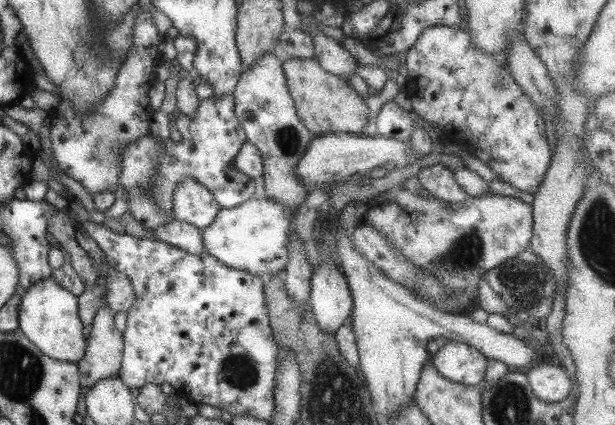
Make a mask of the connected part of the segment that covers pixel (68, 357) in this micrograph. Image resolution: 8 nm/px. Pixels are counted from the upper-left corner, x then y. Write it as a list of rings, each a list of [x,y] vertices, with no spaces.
[[[54,279],[37,280],[20,292],[17,329],[42,353],[59,361],[74,363],[85,354],[83,324],[78,319],[77,297],[62,288]]]

